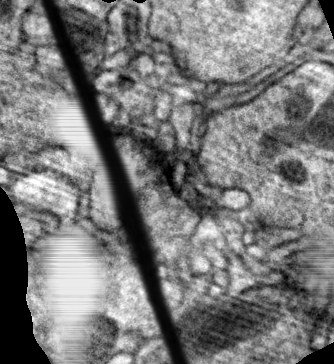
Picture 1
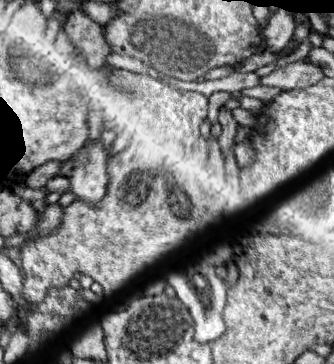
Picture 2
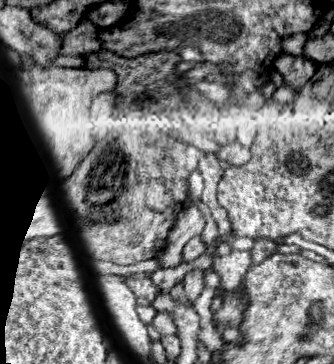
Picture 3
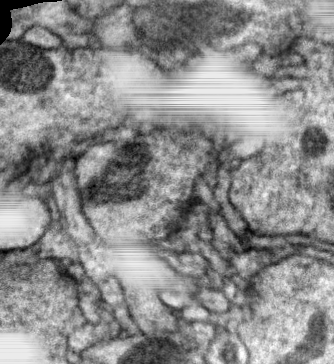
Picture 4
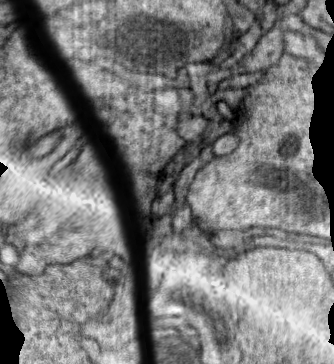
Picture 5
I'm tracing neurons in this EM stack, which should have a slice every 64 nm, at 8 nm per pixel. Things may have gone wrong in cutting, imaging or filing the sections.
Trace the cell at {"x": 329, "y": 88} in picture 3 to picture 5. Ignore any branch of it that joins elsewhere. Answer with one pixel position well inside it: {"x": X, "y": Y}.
{"x": 296, "y": 44}

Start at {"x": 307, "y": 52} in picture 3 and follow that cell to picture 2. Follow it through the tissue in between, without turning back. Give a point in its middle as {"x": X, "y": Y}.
{"x": 302, "y": 75}

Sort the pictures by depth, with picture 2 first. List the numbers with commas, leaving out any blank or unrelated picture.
2, 5, 1, 4, 3

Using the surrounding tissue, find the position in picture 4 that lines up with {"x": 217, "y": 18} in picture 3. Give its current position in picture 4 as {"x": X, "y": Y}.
{"x": 222, "y": 9}

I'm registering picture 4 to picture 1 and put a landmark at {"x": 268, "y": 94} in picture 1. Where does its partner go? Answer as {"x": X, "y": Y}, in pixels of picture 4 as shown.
{"x": 318, "y": 232}

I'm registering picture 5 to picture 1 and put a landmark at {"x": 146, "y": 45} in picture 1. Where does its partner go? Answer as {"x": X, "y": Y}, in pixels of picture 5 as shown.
{"x": 227, "y": 320}

